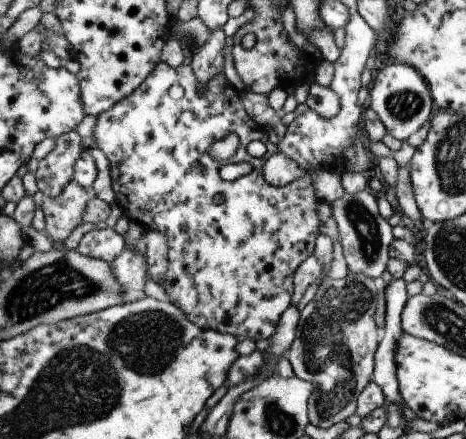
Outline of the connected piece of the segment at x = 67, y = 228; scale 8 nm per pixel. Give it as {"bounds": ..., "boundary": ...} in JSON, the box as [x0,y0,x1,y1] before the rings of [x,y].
{"bounds":[42,179,88,242],"boundary":[[[74,179],[60,196],[44,196],[42,210],[45,217],[44,233],[55,242],[64,242],[80,224],[88,208],[88,190]]]}

